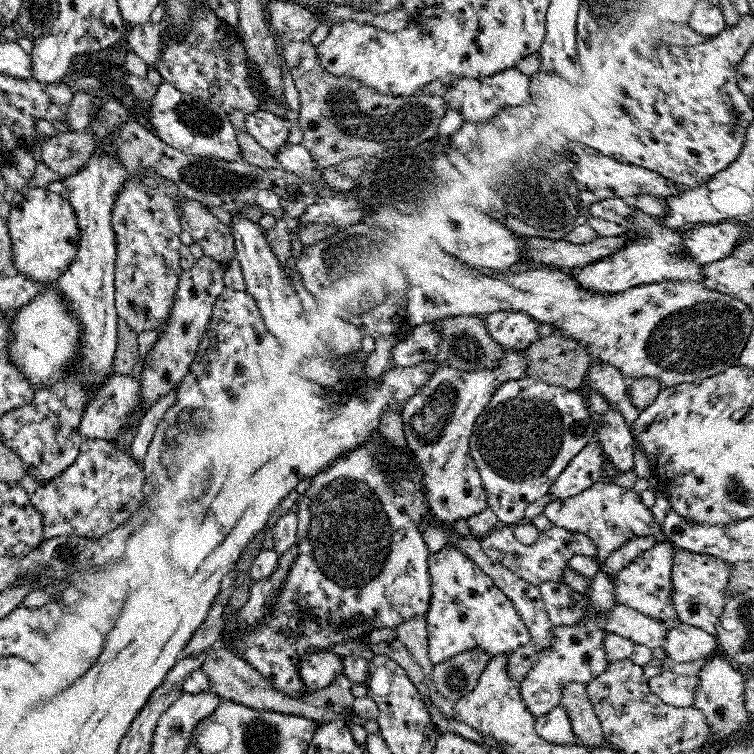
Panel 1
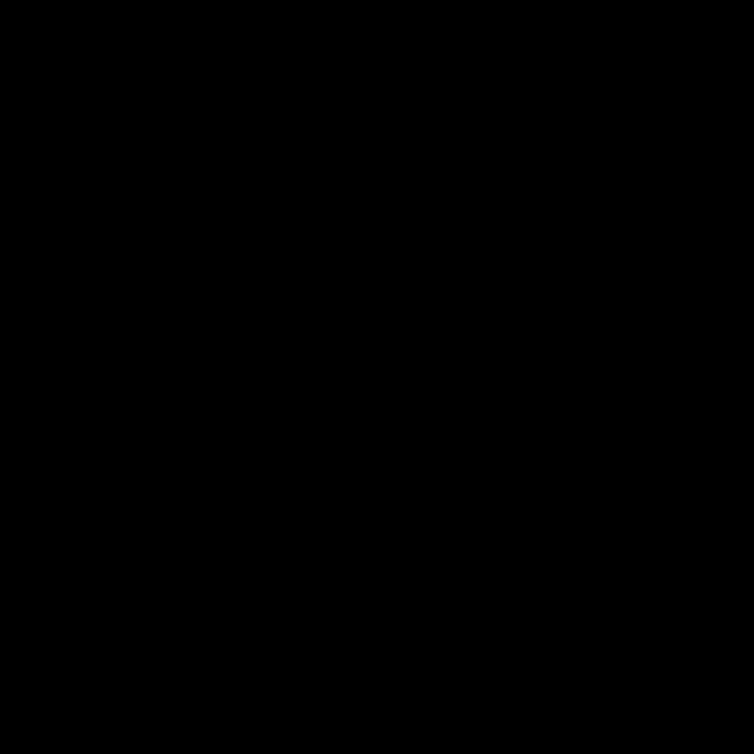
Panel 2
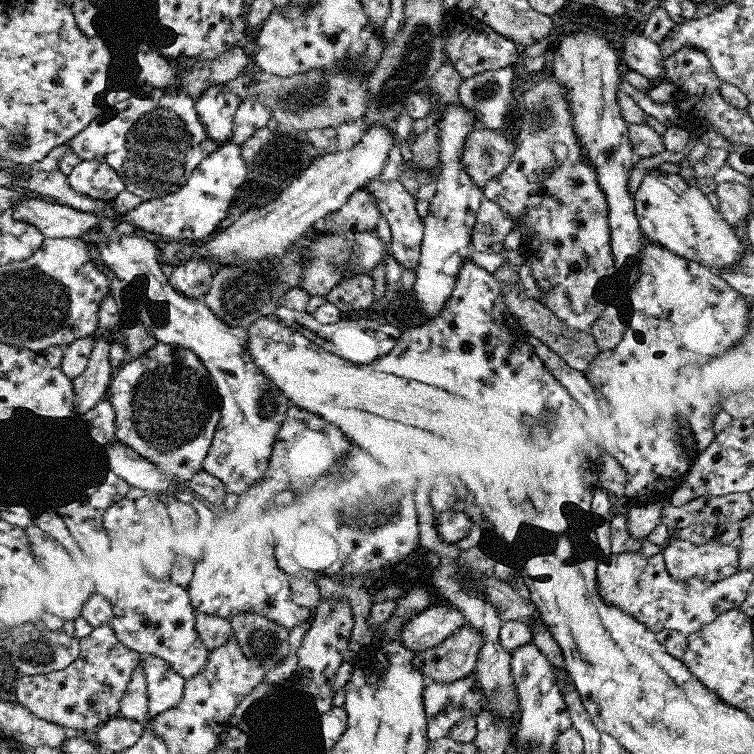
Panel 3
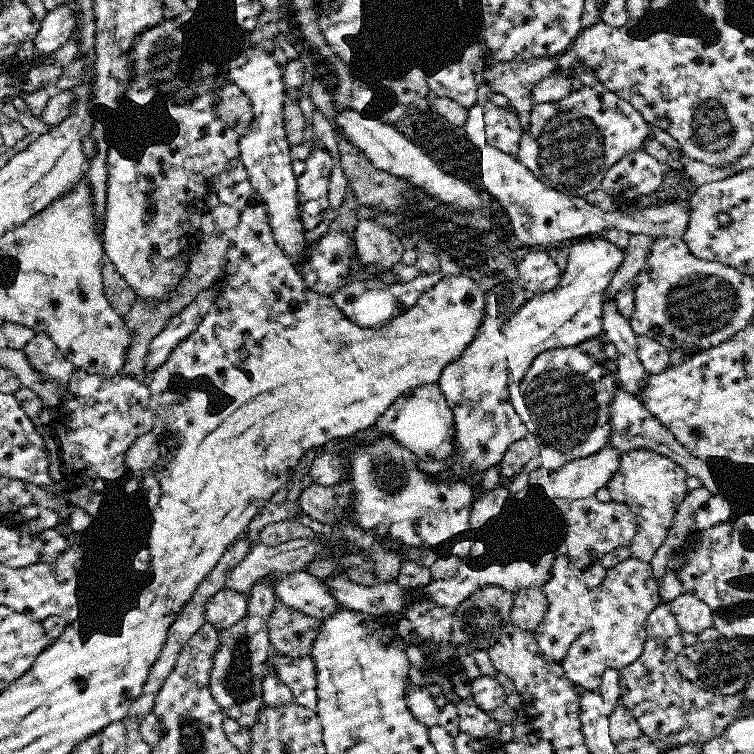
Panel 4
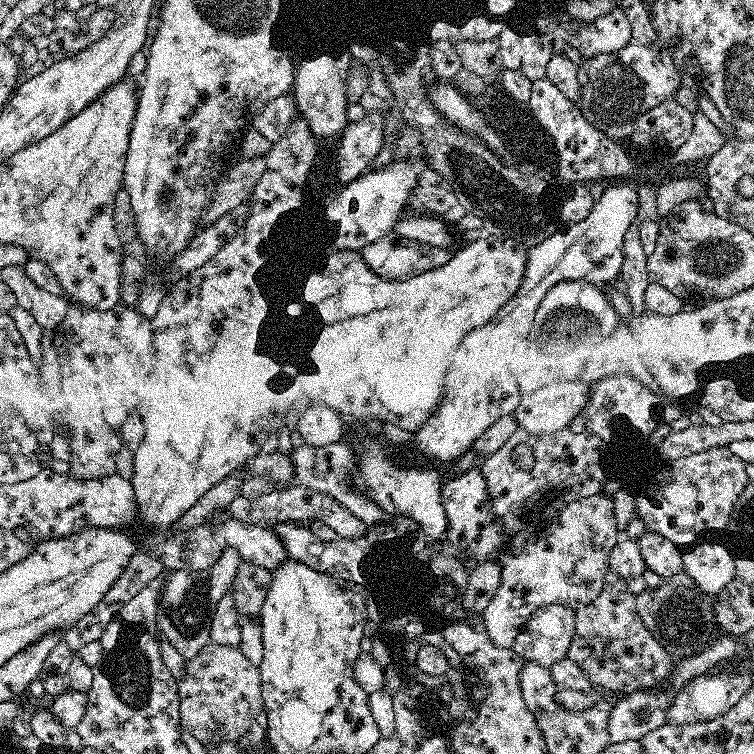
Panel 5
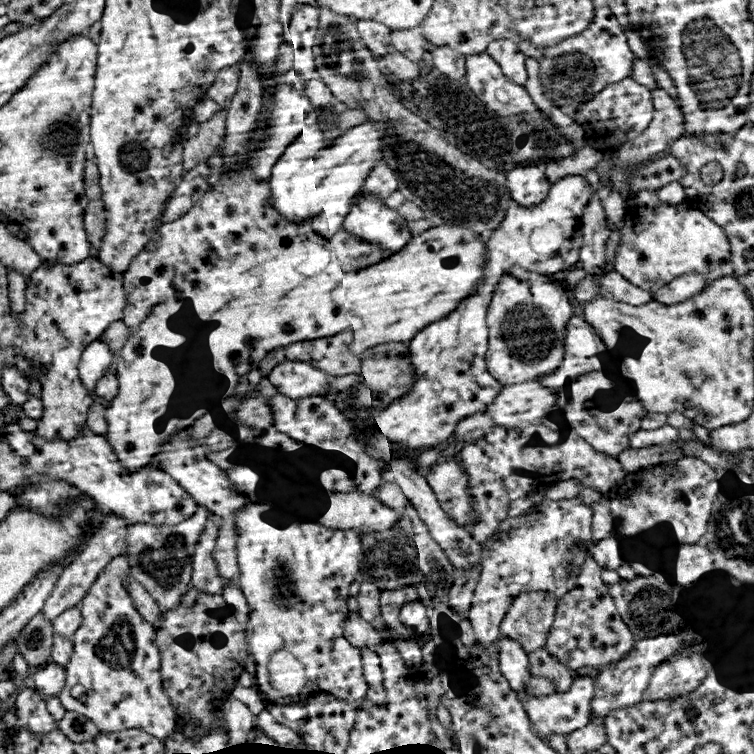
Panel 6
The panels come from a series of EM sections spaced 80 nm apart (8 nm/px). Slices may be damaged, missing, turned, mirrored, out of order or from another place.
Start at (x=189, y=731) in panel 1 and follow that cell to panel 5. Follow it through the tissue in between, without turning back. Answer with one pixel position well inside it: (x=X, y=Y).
(x=133, y=709)

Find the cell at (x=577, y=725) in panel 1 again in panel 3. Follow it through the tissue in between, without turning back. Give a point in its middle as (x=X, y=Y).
(x=135, y=706)

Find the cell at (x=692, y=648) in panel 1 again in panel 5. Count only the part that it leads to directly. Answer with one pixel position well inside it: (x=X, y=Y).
(x=709, y=567)

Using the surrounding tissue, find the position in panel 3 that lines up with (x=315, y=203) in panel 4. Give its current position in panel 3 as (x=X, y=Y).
(x=406, y=244)

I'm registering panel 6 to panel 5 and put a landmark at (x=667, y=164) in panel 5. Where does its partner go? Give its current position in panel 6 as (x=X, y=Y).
(x=628, y=148)

